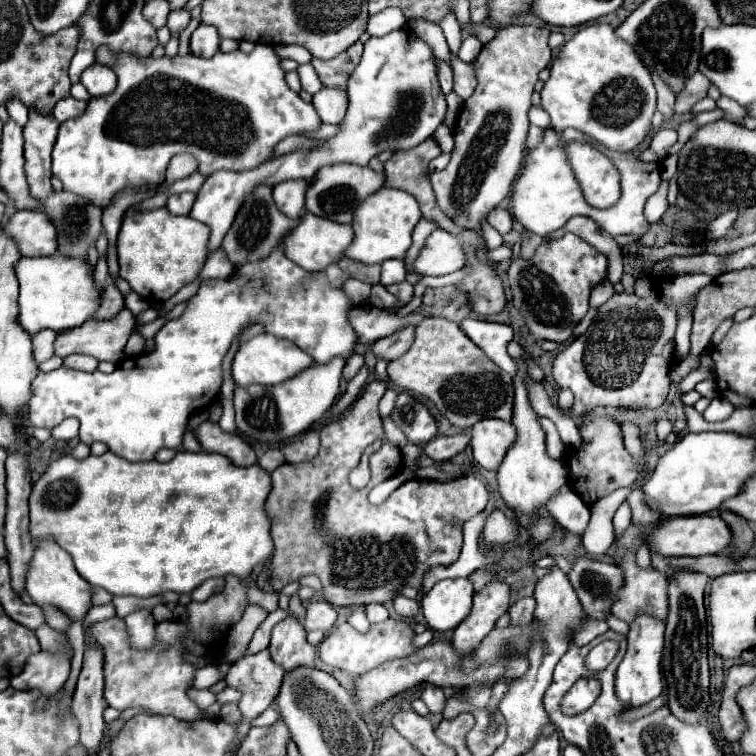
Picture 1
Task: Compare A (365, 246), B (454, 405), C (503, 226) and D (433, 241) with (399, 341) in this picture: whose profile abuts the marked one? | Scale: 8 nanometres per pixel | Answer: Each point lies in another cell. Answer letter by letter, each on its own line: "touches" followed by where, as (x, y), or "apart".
A: apart
B: touches (409, 348)
C: apart
D: apart

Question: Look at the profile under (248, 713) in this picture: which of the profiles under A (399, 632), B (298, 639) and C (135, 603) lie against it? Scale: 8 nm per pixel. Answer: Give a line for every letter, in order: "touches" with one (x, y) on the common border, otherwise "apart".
A: apart
B: touches (274, 661)
C: apart

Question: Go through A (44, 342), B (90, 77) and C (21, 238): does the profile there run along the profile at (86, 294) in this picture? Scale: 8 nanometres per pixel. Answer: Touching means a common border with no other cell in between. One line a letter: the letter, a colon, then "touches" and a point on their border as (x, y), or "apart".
A: touches (46, 328)
B: apart
C: touches (37, 256)

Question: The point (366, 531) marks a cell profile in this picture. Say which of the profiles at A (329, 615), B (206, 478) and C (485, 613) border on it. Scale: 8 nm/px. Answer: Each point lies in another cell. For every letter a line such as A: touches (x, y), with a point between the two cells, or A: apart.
A: touches (329, 602)
B: touches (270, 519)
C: apart

